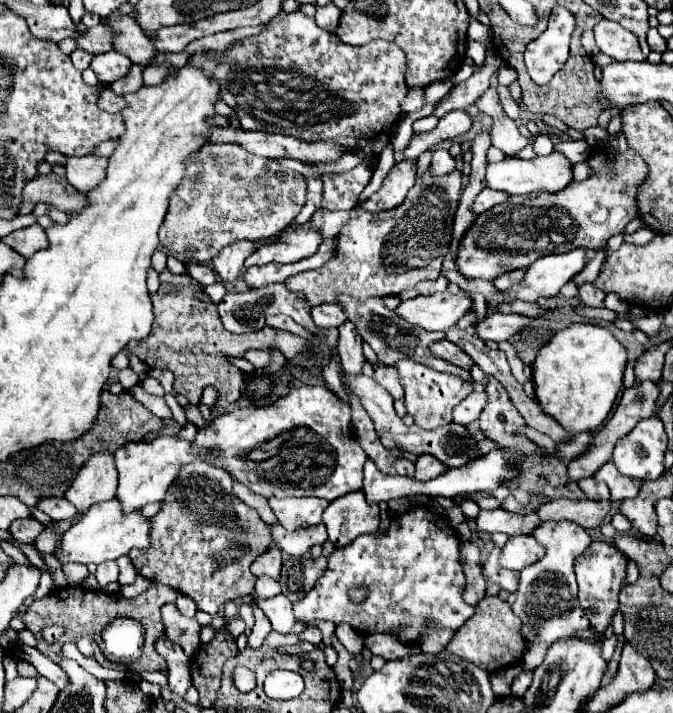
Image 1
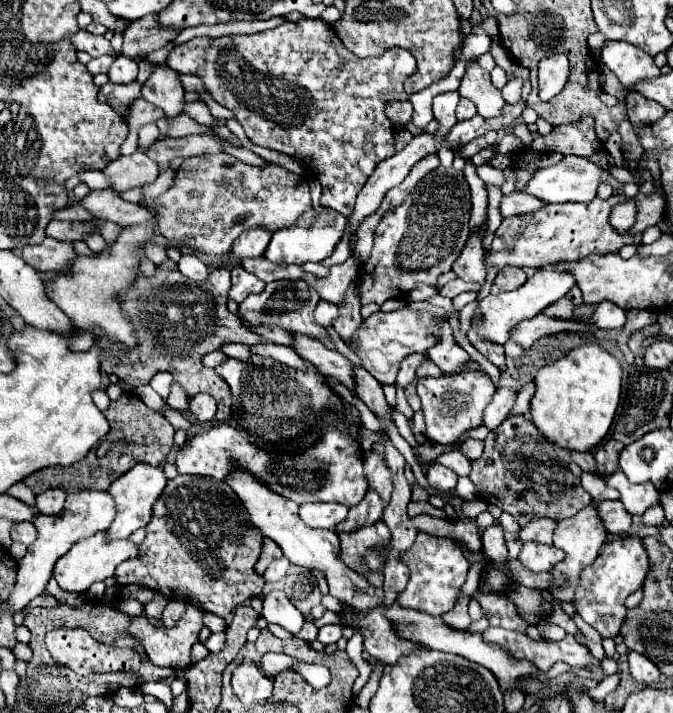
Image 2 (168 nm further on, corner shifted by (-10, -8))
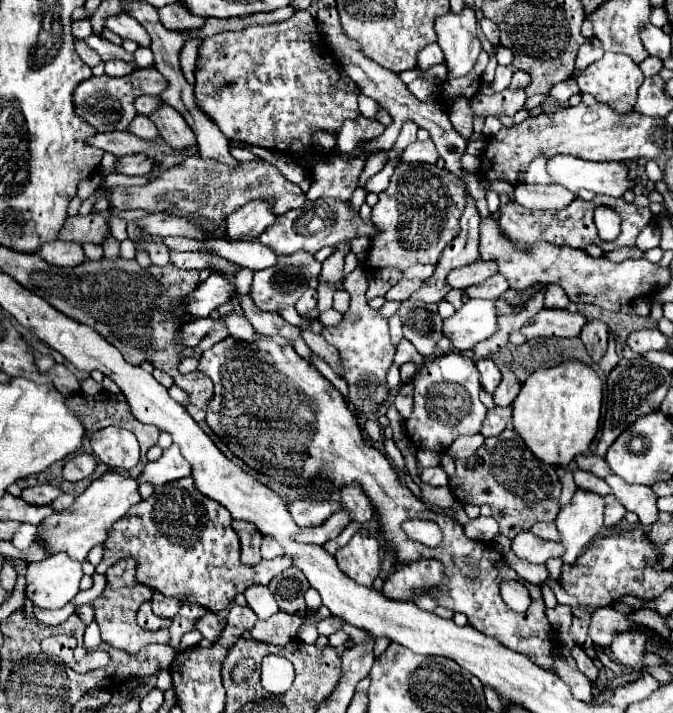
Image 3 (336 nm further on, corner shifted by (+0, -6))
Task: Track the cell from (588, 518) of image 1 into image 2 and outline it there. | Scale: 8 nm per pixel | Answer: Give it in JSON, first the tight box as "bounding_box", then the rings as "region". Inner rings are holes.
{"bounding_box":[596,501,632,535],"region":[[[602,501],[596,503],[598,515],[604,521],[604,527],[612,535],[626,535],[632,525],[632,515],[626,513],[624,505],[620,501]]]}

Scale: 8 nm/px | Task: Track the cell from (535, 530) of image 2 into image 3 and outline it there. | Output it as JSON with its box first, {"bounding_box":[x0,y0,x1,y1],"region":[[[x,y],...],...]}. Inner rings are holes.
{"bounding_box":[530,523,560,541],"region":[[[536,523],[536,525],[532,525],[530,531],[532,531],[534,535],[538,535],[540,539],[546,539],[546,541],[560,541],[556,523]]]}

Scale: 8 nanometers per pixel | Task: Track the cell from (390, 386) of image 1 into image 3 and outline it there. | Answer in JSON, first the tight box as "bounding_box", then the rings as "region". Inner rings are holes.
{"bounding_box":[394,339,424,367],"region":[[[402,339],[402,341],[398,343],[398,347],[396,347],[394,363],[400,367],[400,365],[404,365],[404,363],[408,363],[408,361],[412,361],[412,363],[424,363],[422,355],[414,349],[414,345],[410,345],[408,339]]]}

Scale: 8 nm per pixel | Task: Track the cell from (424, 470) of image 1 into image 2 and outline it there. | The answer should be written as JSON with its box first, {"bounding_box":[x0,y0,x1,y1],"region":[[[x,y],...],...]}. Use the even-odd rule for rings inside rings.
{"bounding_box":[426,463,458,493],"region":[[[432,463],[426,471],[426,477],[428,477],[428,483],[430,483],[432,489],[438,489],[438,491],[444,491],[444,493],[454,491],[456,479],[458,479],[458,475],[452,469],[448,469],[440,463]]]}

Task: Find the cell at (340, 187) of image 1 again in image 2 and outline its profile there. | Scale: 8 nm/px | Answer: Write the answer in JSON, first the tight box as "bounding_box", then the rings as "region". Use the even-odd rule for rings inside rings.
{"bounding_box":[166,19,414,217],"region":[[[300,19],[298,23],[282,23],[276,29],[254,35],[230,37],[196,37],[176,45],[166,59],[166,65],[176,73],[198,75],[212,99],[230,109],[236,121],[244,127],[246,137],[254,145],[262,145],[304,163],[322,183],[320,205],[330,207],[344,217],[354,211],[354,201],[362,185],[380,161],[392,157],[394,125],[386,117],[384,107],[390,101],[408,99],[402,83],[414,73],[414,57],[400,47],[388,49],[382,57],[360,59],[346,51],[334,29],[320,19]]]}

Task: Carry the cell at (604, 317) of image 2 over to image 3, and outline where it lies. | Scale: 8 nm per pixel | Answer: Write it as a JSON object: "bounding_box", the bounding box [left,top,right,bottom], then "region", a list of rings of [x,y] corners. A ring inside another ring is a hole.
{"bounding_box":[580,319,608,361],"region":[[[594,319],[594,321],[588,321],[584,327],[582,327],[582,333],[580,333],[590,357],[594,361],[600,361],[602,355],[606,353],[606,347],[608,347],[608,325],[600,319]]]}

